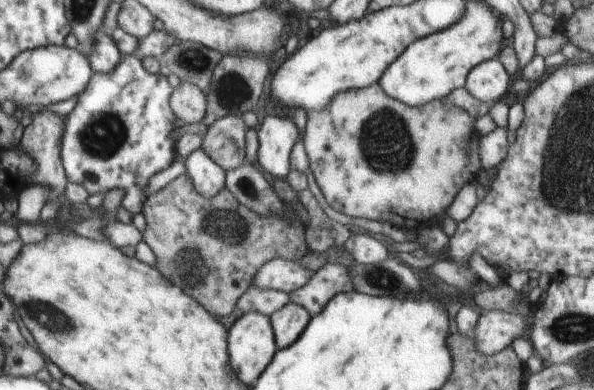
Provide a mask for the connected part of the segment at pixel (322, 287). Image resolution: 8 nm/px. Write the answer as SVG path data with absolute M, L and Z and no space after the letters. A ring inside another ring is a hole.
M326 264L314 273L314 275L310 278L310 281L307 281L306 285L295 289L288 295L290 302L301 305L304 309L309 311L311 317L314 317L324 309L324 306L328 303L328 300L332 299L332 297L336 294L339 294L340 292L354 291L351 286L352 284L351 272L348 268L338 264Z

